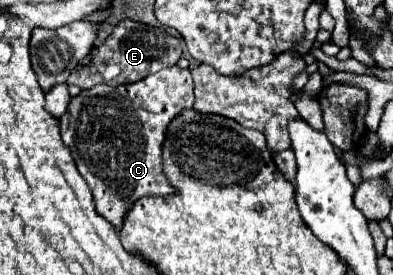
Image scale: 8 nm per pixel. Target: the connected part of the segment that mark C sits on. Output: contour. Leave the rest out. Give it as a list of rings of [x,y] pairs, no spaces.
[[[179,66],[165,68],[161,72],[147,76],[145,80],[139,80],[135,84],[121,84],[117,88],[107,84],[97,84],[95,88],[81,90],[81,94],[69,102],[67,126],[65,126],[65,114],[61,118],[61,138],[65,144],[69,144],[67,148],[71,150],[75,166],[93,192],[97,214],[109,220],[117,232],[121,230],[121,224],[125,222],[129,208],[141,196],[177,194],[177,190],[167,182],[163,174],[161,148],[165,142],[167,126],[173,120],[173,116],[179,116],[183,110],[189,110],[191,106],[193,106],[191,72],[181,70]]]

